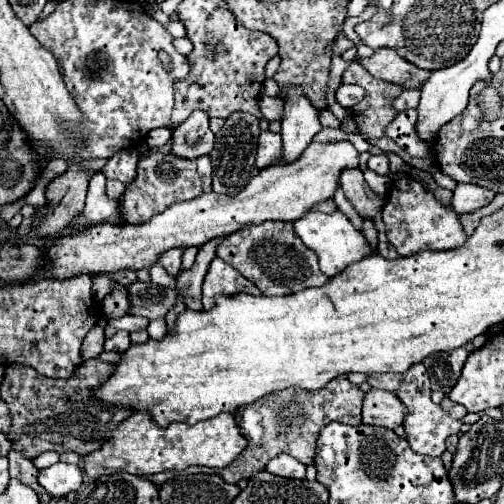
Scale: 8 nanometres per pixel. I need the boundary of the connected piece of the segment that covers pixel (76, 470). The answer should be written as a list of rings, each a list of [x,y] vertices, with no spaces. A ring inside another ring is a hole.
[[[57,462],[39,472],[39,484],[51,496],[67,496],[69,492],[79,490],[83,484],[83,478],[85,478],[83,468],[67,462]]]

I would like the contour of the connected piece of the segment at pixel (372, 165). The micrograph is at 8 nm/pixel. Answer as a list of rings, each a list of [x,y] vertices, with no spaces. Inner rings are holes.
[[[385,152],[371,156],[369,162],[367,162],[367,166],[369,166],[369,170],[373,170],[377,174],[383,174],[383,176],[389,174],[389,158],[387,158]]]

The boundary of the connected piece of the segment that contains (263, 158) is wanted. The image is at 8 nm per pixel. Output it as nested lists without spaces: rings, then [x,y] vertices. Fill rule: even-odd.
[[[263,130],[259,136],[259,148],[257,148],[257,168],[267,168],[269,164],[275,164],[275,160],[281,156],[281,136],[271,130]]]

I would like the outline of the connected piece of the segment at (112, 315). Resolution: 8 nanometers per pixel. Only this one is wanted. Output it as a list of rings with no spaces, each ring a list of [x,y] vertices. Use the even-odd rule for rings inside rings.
[[[113,284],[111,292],[101,302],[103,315],[107,319],[116,319],[129,314],[127,310],[127,286]]]

